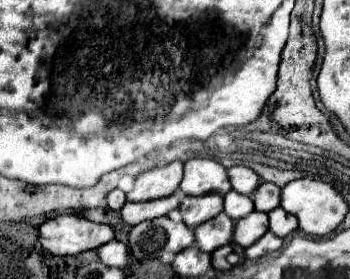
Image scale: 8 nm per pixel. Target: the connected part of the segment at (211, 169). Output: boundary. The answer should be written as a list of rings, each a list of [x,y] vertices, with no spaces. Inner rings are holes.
[[[189,159],[185,163],[185,177],[179,185],[185,195],[225,195],[231,191],[227,169],[213,159]]]

